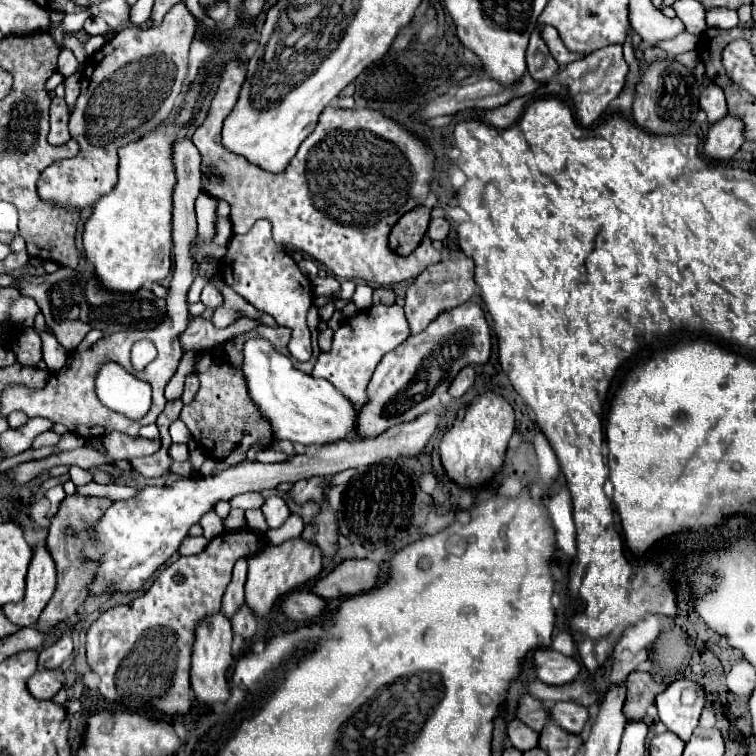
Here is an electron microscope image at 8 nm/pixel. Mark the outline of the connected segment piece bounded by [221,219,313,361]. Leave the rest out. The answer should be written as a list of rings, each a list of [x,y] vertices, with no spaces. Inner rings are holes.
[[[261,219],[245,235],[235,235],[229,243],[227,255],[221,263],[223,281],[257,309],[275,317],[275,321],[293,331],[288,349],[299,361],[308,361],[312,357],[311,333],[307,327],[307,311],[313,305],[313,287],[311,281],[299,271],[297,263],[291,259],[289,249],[277,245],[271,239],[271,223]]]

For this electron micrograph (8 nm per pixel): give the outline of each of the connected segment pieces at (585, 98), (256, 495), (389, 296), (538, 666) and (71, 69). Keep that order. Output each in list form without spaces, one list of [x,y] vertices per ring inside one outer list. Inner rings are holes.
[[[607,45],[595,53],[579,59],[579,61],[565,65],[557,73],[573,109],[575,109],[575,119],[581,127],[593,125],[603,115],[607,105],[623,91],[625,75],[627,75],[627,63],[623,59],[623,47],[621,45]]]
[[[247,492],[241,493],[239,497],[233,497],[229,503],[231,507],[237,507],[237,509],[253,509],[253,507],[261,507],[265,501],[265,498],[259,492]]]
[[[379,287],[379,289],[375,289],[375,291],[373,291],[373,305],[377,305],[377,303],[381,303],[381,305],[391,305],[391,303],[395,303],[395,293],[393,293],[393,289],[391,289],[391,287]]]
[[[537,649],[533,653],[533,663],[537,677],[549,685],[565,685],[573,681],[581,669],[577,659],[553,649]]]
[[[63,47],[63,49],[61,49],[59,59],[57,59],[57,67],[59,67],[59,73],[63,73],[65,77],[69,77],[69,75],[77,73],[77,69],[81,69],[81,65],[77,63],[77,59],[75,59],[73,51],[71,51],[71,49],[67,49],[67,47]]]

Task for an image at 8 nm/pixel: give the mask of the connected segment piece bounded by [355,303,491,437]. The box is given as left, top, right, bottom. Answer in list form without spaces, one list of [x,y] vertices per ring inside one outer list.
[[[463,303],[455,309],[449,309],[447,313],[441,313],[431,321],[427,331],[409,337],[399,345],[397,349],[389,351],[381,363],[377,365],[369,385],[367,385],[367,403],[357,407],[357,429],[355,437],[375,437],[377,433],[385,433],[389,427],[395,427],[399,423],[413,421],[415,417],[423,415],[429,409],[437,409],[441,405],[441,395],[449,389],[451,381],[457,377],[459,369],[467,365],[483,365],[491,357],[491,329],[485,319],[485,313],[481,305],[477,303]]]

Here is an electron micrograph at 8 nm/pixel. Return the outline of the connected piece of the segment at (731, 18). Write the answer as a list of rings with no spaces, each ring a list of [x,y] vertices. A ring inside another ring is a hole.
[[[707,9],[707,27],[719,27],[719,29],[731,29],[737,27],[737,11],[731,9]]]

